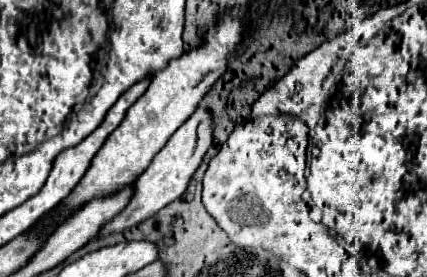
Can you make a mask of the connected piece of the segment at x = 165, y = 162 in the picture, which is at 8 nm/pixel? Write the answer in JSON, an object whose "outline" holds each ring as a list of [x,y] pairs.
{"outline":[[[197,110],[197,112],[169,138],[167,146],[153,158],[151,166],[135,180],[135,184],[133,184],[133,196],[131,196],[129,204],[127,204],[117,216],[113,216],[113,220],[109,220],[109,222],[99,230],[99,234],[97,234],[93,240],[105,238],[105,236],[109,236],[109,234],[123,232],[123,230],[127,230],[127,228],[131,228],[131,226],[137,226],[137,224],[145,222],[147,218],[151,218],[153,214],[157,214],[163,206],[167,206],[169,202],[173,202],[175,198],[179,198],[179,196],[185,192],[185,188],[187,188],[187,184],[189,184],[193,172],[199,168],[199,164],[201,164],[201,160],[203,160],[207,148],[211,146],[211,140],[213,140],[211,128],[213,128],[213,124],[211,124],[209,112],[207,112],[207,110]]]}

